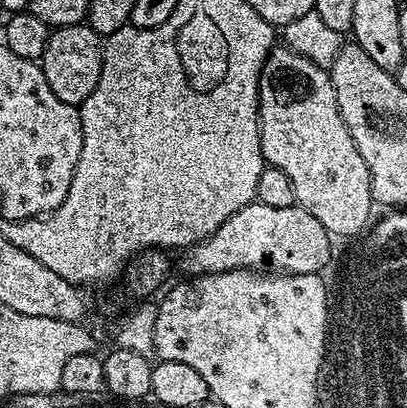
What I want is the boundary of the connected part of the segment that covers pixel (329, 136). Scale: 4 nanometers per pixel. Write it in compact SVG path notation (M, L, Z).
M286 44L276 45L271 51L259 77L259 135L264 163L281 168L289 176L296 203L317 216L328 234L359 236L368 229L373 207L371 173L365 160L361 160L361 152L357 152L357 144L353 144L341 108L337 108L337 92L333 92L330 73Z

